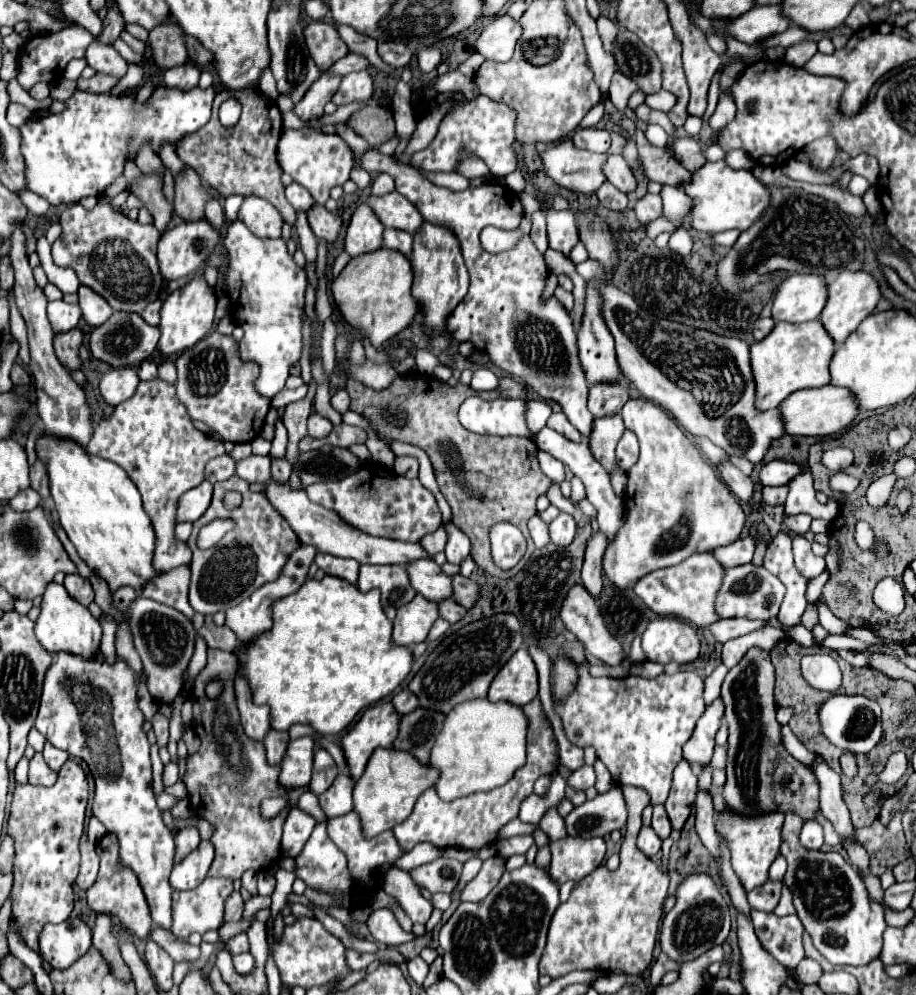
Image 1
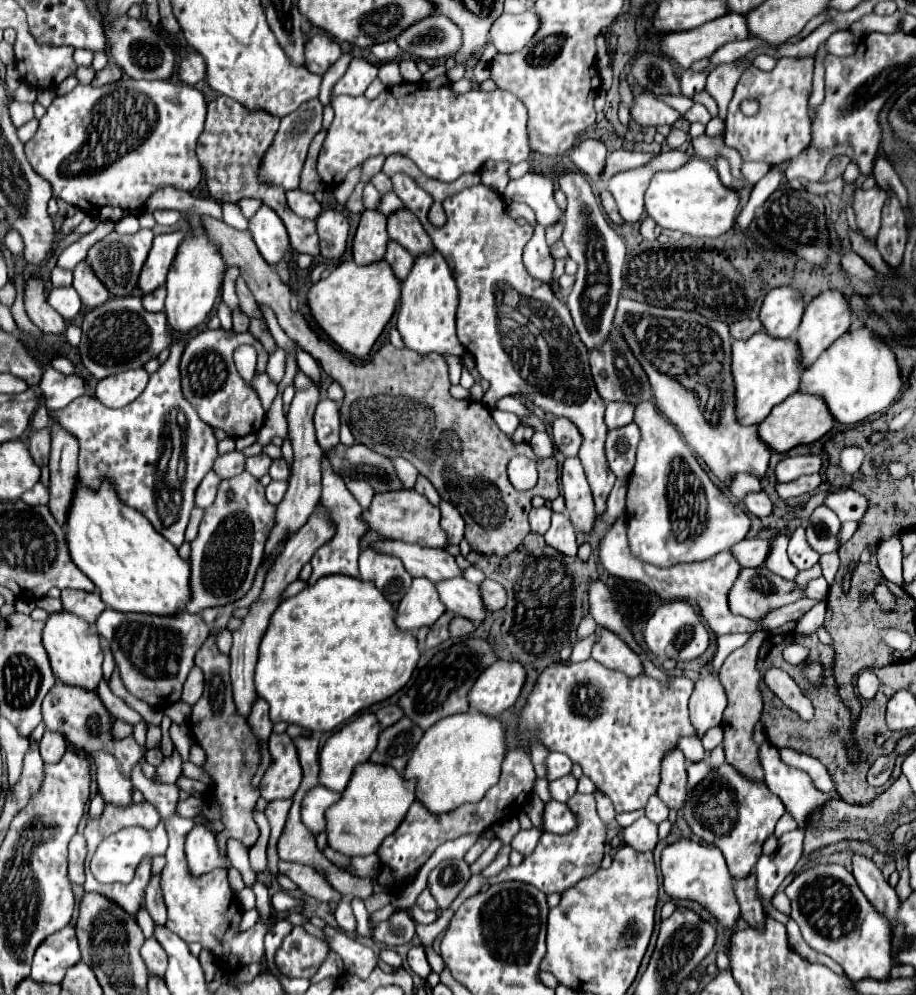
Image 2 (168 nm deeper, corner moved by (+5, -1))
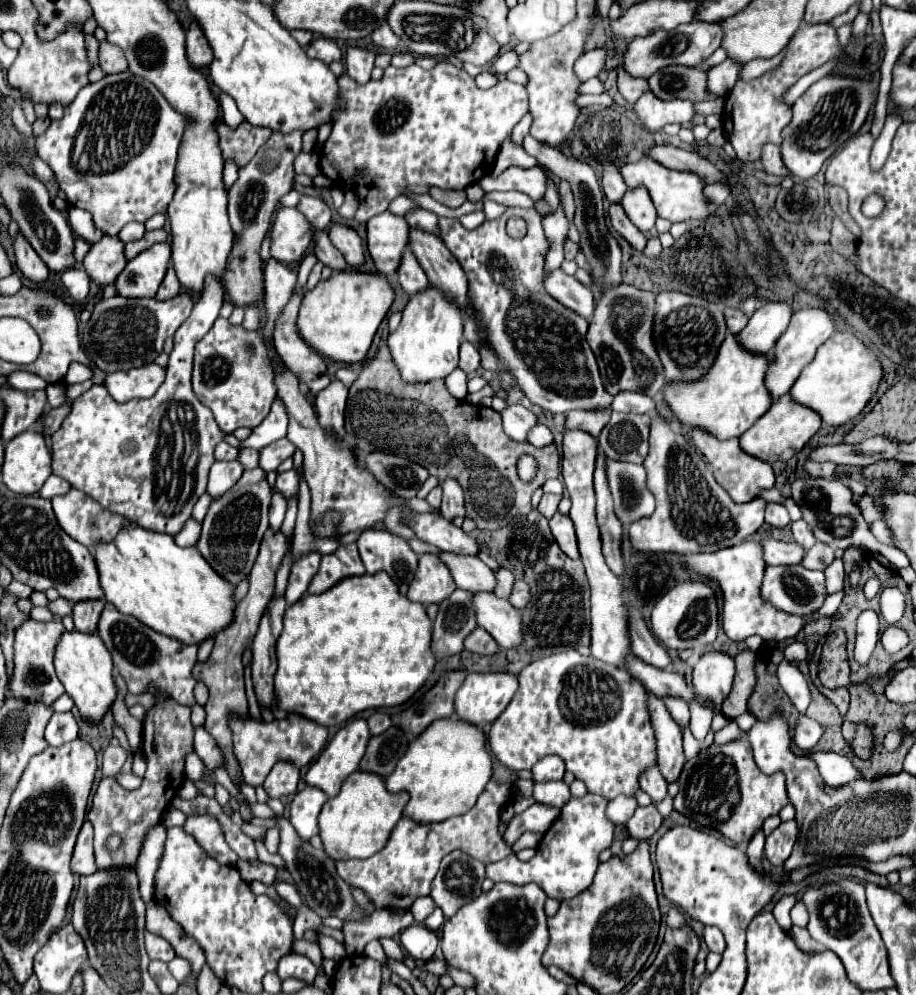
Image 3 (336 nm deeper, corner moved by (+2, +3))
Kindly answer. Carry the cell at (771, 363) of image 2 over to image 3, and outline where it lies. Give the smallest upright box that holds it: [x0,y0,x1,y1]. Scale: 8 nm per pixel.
[666,333,772,439]

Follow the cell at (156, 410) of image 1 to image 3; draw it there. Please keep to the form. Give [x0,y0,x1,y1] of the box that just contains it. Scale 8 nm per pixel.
[52,281,224,535]

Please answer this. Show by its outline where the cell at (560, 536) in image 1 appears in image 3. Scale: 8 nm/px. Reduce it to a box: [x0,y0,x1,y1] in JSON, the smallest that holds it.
[550,513,578,559]

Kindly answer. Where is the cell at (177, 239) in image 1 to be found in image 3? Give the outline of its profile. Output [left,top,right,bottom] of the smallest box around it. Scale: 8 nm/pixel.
[116,241,170,297]

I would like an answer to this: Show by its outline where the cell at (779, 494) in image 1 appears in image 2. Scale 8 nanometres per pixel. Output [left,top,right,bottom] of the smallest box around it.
[777,473,823,499]

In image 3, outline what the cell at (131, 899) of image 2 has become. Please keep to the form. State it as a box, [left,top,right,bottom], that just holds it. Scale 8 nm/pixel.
[88,687,194,869]

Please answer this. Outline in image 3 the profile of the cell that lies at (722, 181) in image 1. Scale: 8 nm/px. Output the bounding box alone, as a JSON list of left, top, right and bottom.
[622,157,714,223]

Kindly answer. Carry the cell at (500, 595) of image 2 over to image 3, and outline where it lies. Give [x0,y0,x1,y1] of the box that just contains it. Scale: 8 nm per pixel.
[508,581,530,609]

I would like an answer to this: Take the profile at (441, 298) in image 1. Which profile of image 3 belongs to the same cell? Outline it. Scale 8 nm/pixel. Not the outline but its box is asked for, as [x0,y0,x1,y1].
[388,287,462,381]

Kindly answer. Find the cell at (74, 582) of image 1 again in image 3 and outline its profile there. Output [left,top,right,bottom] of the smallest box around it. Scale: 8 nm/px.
[72,599,106,633]

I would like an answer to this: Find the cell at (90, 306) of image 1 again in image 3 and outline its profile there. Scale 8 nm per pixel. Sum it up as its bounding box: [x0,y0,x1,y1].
[82,235,126,287]

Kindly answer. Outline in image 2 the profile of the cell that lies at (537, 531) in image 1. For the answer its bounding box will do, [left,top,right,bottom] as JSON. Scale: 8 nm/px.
[529,505,551,535]

